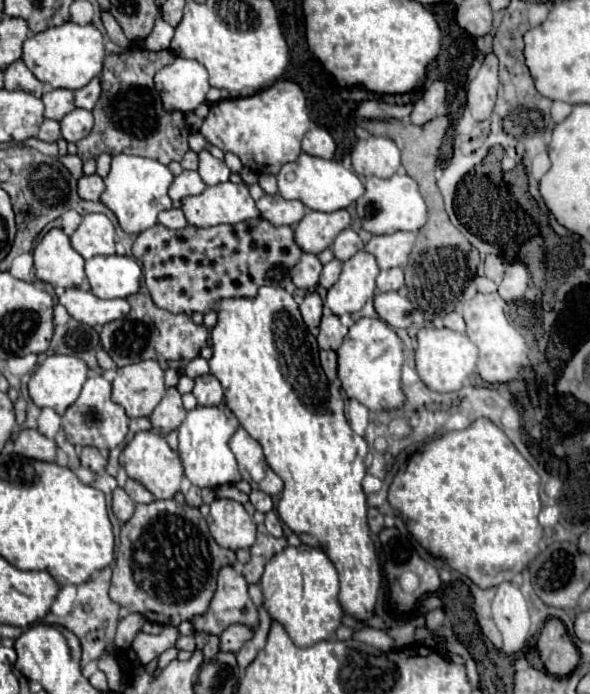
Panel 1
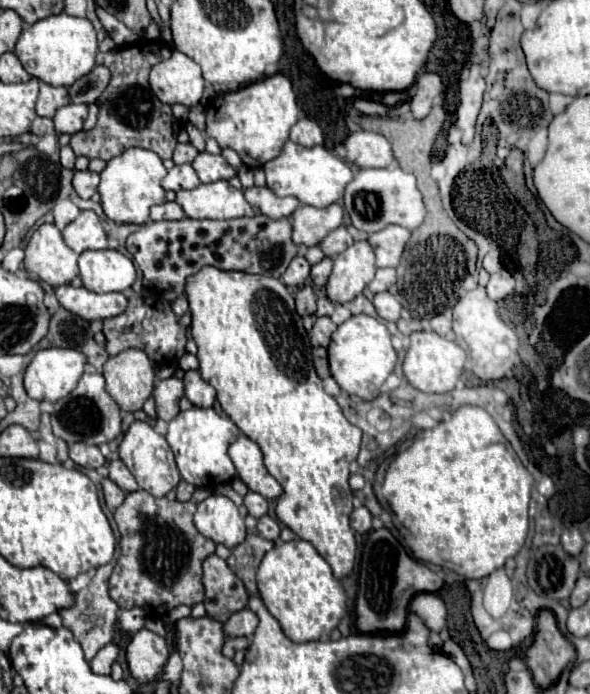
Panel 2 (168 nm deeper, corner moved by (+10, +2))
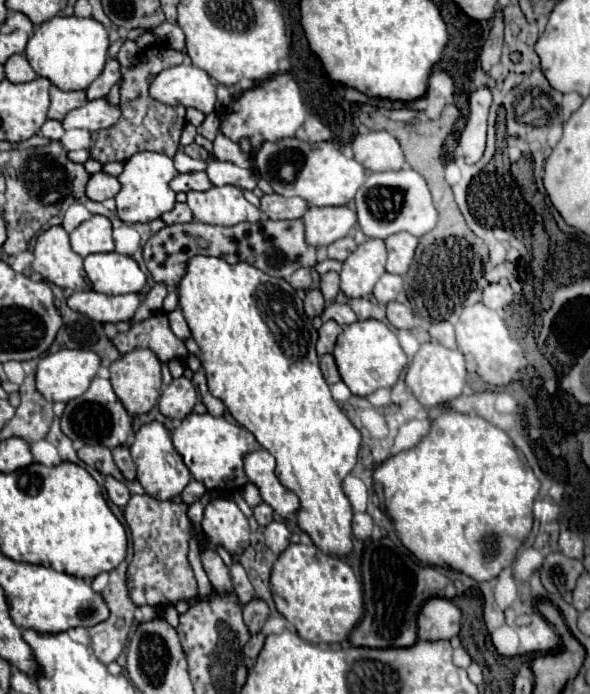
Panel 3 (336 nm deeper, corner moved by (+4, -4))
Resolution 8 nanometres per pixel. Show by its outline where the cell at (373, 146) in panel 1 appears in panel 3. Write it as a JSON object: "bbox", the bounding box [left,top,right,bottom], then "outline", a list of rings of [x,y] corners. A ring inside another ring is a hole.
{"bbox":[351,132,405,172],"outline":[[[389,132],[359,134],[351,146],[355,160],[359,160],[359,164],[371,172],[399,170],[405,166],[401,146]]]}

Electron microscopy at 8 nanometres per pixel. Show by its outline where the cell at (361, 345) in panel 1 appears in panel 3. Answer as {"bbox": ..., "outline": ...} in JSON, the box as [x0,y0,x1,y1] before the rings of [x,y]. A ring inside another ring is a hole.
{"bbox":[333,320,407,396],"outline":[[[357,320],[355,324],[349,324],[339,334],[333,356],[341,380],[355,396],[369,396],[379,388],[391,388],[407,366],[407,356],[399,346],[397,336],[379,320]]]}

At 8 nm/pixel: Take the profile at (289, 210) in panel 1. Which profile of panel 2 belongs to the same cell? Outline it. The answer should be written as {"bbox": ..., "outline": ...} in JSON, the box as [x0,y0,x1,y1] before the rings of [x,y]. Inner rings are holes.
{"bbox":[245,186,299,218],"outline":[[[257,186],[245,190],[245,198],[255,212],[265,214],[269,218],[287,218],[299,206],[299,200],[295,196],[281,198],[275,196],[269,188],[257,188]]]}

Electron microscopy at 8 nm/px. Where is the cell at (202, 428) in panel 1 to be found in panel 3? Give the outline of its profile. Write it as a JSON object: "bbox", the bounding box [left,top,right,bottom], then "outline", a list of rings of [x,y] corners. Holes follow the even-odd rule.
{"bbox":[171,414,261,490],"outline":[[[189,414],[179,422],[171,436],[173,446],[181,454],[191,476],[205,484],[207,490],[241,490],[247,484],[247,476],[243,472],[243,456],[261,448],[247,428],[231,424],[225,418],[215,418],[211,414]]]}

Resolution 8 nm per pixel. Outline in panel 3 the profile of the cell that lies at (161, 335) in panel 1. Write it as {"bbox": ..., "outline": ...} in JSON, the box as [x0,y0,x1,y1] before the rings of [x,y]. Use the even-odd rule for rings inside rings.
{"bbox":[113,312,189,362],"outline":[[[155,312],[147,320],[131,324],[127,332],[117,334],[113,338],[113,344],[119,350],[119,354],[127,354],[135,348],[149,348],[157,354],[161,362],[185,360],[189,354],[185,342],[171,332],[169,318],[165,312]]]}

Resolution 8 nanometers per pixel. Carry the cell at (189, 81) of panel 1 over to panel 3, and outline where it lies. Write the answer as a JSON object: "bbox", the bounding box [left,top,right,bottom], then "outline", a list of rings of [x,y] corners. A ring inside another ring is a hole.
{"bbox":[149,64,215,114],"outline":[[[179,64],[159,72],[149,92],[169,106],[191,106],[203,114],[211,114],[215,108],[215,84],[207,72],[193,64]]]}

